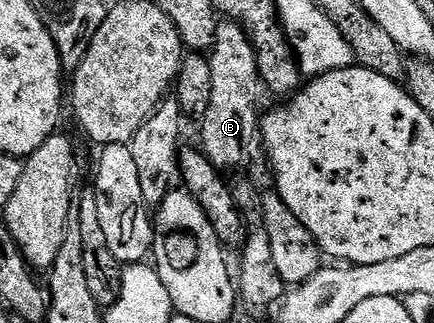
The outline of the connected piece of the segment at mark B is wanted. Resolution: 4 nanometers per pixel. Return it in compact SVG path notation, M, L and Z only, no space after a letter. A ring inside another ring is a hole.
M223 19L216 27L215 42L209 50L213 71L213 91L209 94L209 111L201 119L203 145L201 152L215 164L216 169L239 169L251 161L251 148L257 145L257 134L261 129L259 109L259 68L253 43L242 25Z

